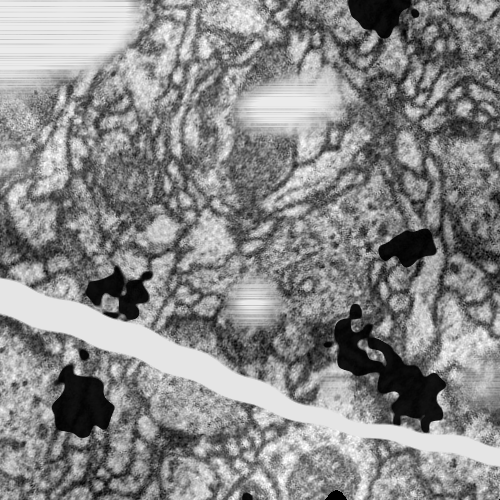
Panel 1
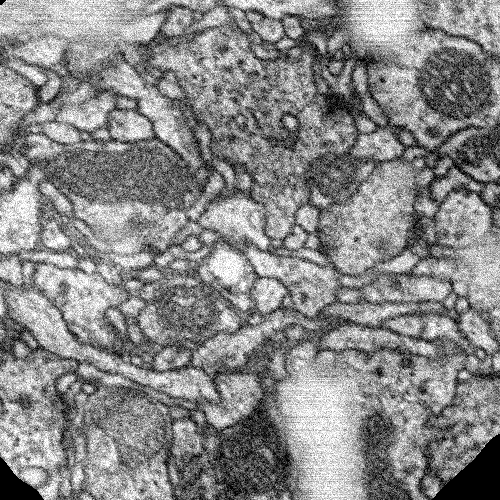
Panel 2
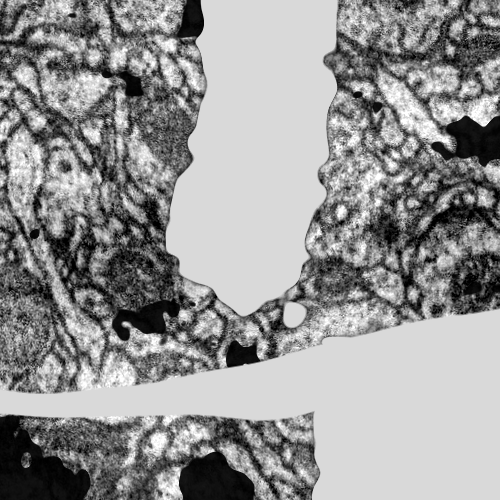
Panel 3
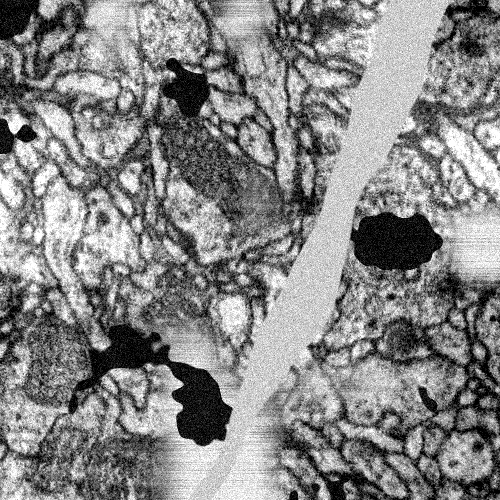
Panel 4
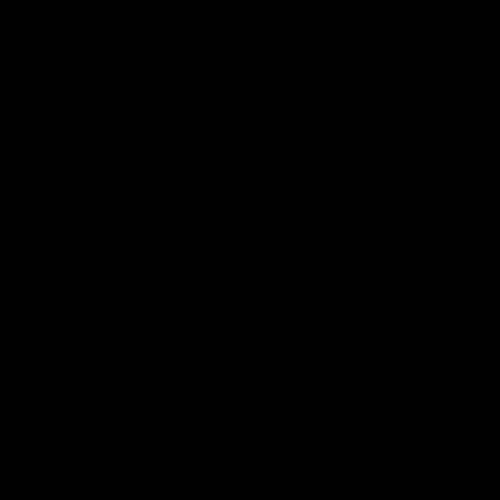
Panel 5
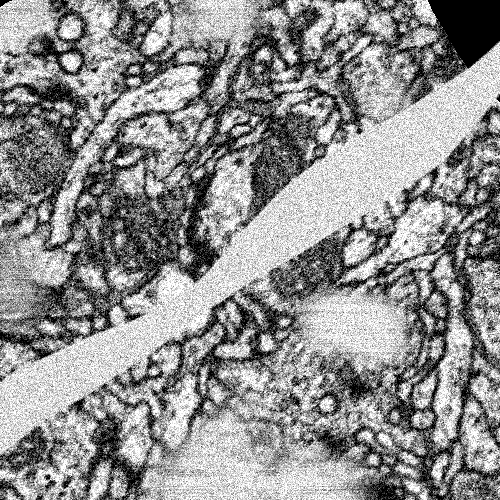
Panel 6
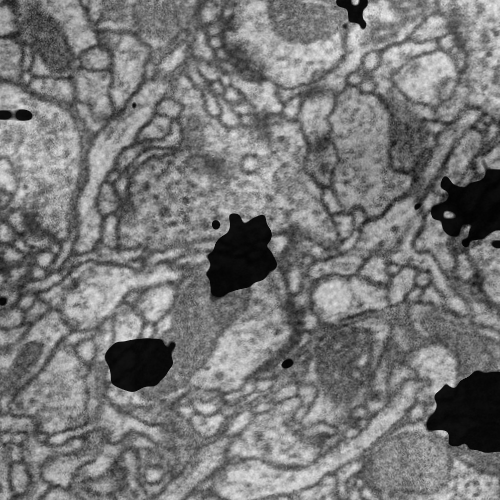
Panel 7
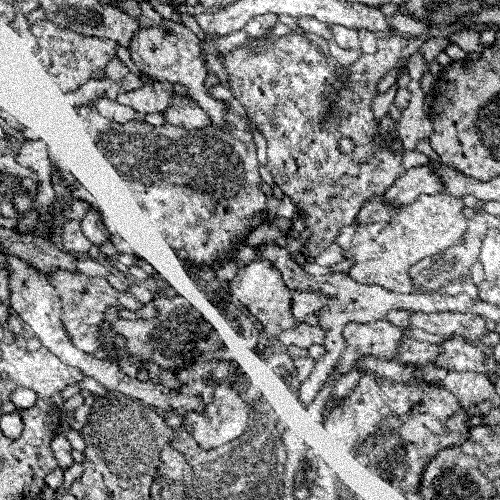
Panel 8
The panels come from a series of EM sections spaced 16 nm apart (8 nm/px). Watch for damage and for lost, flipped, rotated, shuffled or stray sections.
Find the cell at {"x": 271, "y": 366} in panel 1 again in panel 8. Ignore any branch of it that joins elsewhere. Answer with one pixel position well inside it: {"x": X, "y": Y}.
{"x": 422, "y": 180}

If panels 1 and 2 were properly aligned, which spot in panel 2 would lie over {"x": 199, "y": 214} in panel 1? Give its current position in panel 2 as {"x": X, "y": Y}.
{"x": 205, "y": 229}

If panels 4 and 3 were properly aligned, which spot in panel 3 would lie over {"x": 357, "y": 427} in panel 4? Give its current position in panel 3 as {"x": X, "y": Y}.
{"x": 296, "y": 430}

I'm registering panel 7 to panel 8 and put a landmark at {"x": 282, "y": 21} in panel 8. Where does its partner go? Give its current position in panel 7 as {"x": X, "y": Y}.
{"x": 115, "y": 179}

